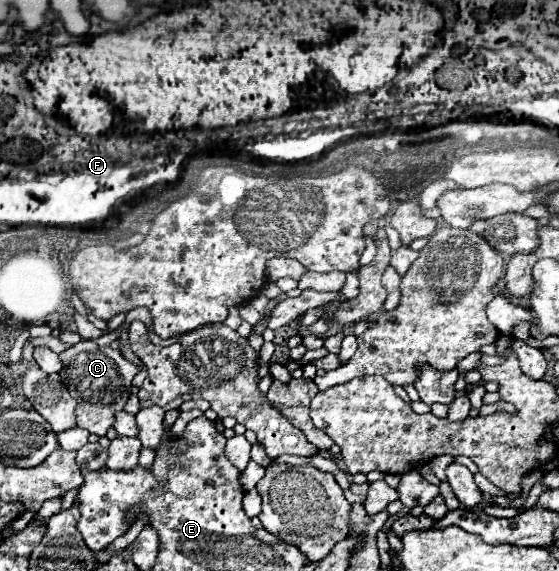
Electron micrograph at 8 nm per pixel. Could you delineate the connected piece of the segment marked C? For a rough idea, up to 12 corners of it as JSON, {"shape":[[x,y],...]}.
{"shape":[[82,340],[60,354],[76,424],[104,436],[138,368]]}

